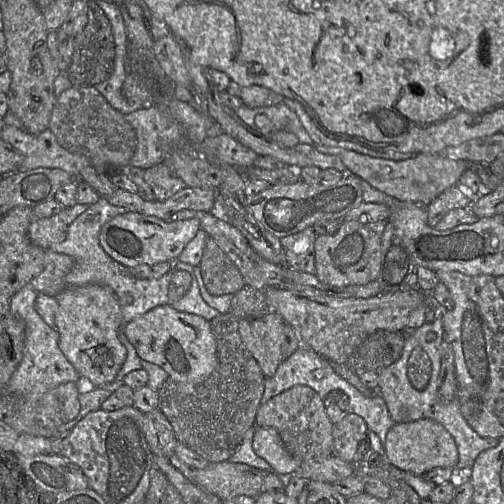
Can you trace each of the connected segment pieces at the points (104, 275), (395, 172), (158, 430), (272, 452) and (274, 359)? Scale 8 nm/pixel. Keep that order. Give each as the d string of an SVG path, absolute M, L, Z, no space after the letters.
M100 197L100 199L95 203L88 207L88 209L79 215L69 226L68 226L68 234L66 239L63 242L55 243L50 247L50 250L56 253L63 253L71 256L74 259L75 265L71 272L65 277L65 283L67 286L83 286L86 284L99 284L102 286L110 287L116 297L118 299L118 303L120 306L121 311L121 323L118 331L118 337L121 343L124 345L127 351L126 360L117 373L115 379L101 387L97 388L107 388L111 391L111 393L116 390L120 385L123 385L123 380L127 374L132 371L142 369L142 360L138 356L135 348L129 342L127 337L125 336L125 326L127 323L132 321L133 319L147 313L148 311L152 310L153 308L161 305L168 304L168 286L171 280L172 271L170 270L168 273L164 274L162 277L158 279L140 279L133 276L127 267L115 261L112 257L110 257L102 248L99 237L102 227L109 222L114 217L126 213L128 210L124 207L116 206L111 204L107 198Z
M315 145L327 155L338 156L346 166L347 173L354 174L369 183L373 188L403 202L427 205L449 188L458 185L461 175L469 168L465 160L454 160L441 154L418 154L404 160L390 160L371 157L339 147Z
M158 408L144 414L143 429L146 441L154 456L175 453L179 441L166 416Z
M257 427L253 449L266 460L277 474L297 474L298 461L285 447L282 438L273 427Z
M275 311L260 318L239 320L240 336L266 378L273 376L282 362L285 324Z

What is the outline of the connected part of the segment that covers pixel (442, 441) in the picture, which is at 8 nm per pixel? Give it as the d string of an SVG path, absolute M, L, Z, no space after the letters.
M429 418L396 423L386 435L384 452L389 463L414 475L422 475L437 467L454 468L458 461L458 448L451 433Z

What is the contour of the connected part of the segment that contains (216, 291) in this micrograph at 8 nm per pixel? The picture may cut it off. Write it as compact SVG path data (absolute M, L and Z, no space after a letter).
M211 237L207 239L200 270L207 291L214 296L236 294L246 286L237 266Z

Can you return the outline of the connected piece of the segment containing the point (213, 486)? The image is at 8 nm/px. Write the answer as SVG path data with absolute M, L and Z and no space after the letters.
M229 461L210 463L204 469L193 469L196 481L221 501L236 496L257 498L262 493L267 474L267 471L248 464Z

